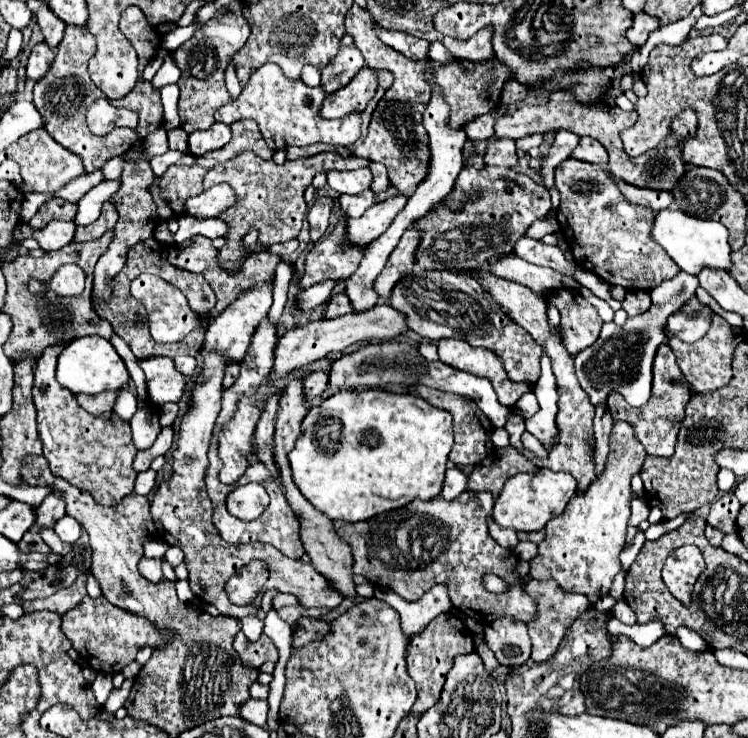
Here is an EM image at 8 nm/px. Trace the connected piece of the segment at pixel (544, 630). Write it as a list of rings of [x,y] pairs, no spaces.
[[[530,579],[524,583],[524,589],[528,595],[532,595],[538,601],[538,617],[528,623],[528,633],[532,639],[532,661],[544,663],[556,653],[566,629],[588,609],[588,599],[584,595],[578,595],[578,593],[560,591],[556,581]]]

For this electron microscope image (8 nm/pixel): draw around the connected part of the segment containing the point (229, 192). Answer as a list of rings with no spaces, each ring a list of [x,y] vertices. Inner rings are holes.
[[[222,183],[222,185],[216,185],[212,189],[204,191],[202,195],[190,197],[186,203],[186,211],[196,219],[208,219],[208,217],[212,219],[226,207],[234,205],[235,202],[234,190],[230,189],[226,183]]]

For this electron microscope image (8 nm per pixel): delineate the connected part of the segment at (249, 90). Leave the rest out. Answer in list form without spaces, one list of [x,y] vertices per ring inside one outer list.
[[[266,63],[258,67],[248,83],[242,87],[242,93],[236,101],[226,103],[216,111],[216,121],[232,125],[240,119],[254,119],[260,125],[264,141],[270,149],[286,149],[290,145],[312,145],[312,143],[330,143],[352,147],[360,139],[360,113],[352,113],[342,119],[322,119],[320,107],[326,93],[319,87],[308,87],[300,79],[288,79],[276,63]]]

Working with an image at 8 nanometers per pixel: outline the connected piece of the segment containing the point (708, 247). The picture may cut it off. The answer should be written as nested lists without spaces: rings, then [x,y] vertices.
[[[664,209],[654,215],[652,239],[676,261],[676,265],[688,273],[700,273],[704,267],[728,269],[730,261],[730,245],[728,245],[728,229],[718,221],[696,219],[686,215],[680,209]]]

